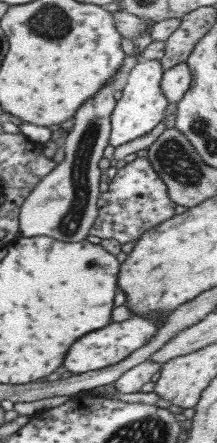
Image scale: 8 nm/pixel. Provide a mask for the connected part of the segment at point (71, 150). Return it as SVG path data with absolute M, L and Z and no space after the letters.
M150 19L140 20L146 25L146 29L138 35L134 35L131 41L136 49L136 53L139 53L137 58L131 58L131 56L124 57L120 68L111 77L111 81L104 83L103 89L97 91L93 97L86 99L77 111L75 111L73 118L73 126L67 131L67 136L64 142L61 143L63 147L63 158L61 162L56 163L56 166L47 174L44 175L34 186L33 189L26 195L23 203L20 205L18 211L18 234L21 238L37 237L43 235L45 237L56 239L63 243L75 243L77 241L85 240L89 233L89 228L93 225L98 211L96 206L97 198L100 192L97 190L99 187L99 177L101 177L101 170L97 168L97 161L102 157L102 151L108 144L108 135L110 132L110 115L115 103L113 93L122 89L124 85L124 78L126 72L134 66L137 62L141 61L140 54L145 51L145 47L148 47L150 41L150 27L155 23Z

